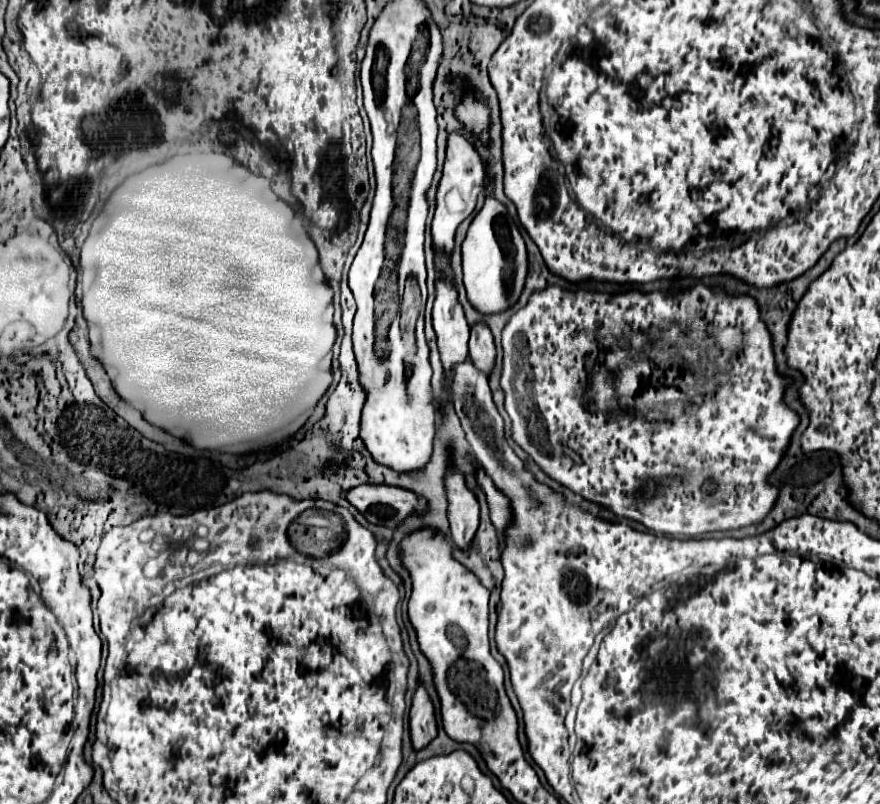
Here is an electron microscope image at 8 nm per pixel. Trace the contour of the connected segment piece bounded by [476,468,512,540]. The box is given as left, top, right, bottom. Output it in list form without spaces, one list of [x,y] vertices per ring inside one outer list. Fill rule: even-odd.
[[[478,468],[476,478],[478,478],[482,490],[486,492],[486,498],[488,498],[488,504],[490,504],[492,524],[496,526],[496,532],[498,532],[500,540],[504,540],[504,530],[506,530],[506,526],[510,524],[510,516],[512,516],[512,512],[510,512],[510,502],[508,502],[508,498],[506,498],[502,492],[496,490],[496,486],[494,486],[492,480],[484,474],[482,468]]]

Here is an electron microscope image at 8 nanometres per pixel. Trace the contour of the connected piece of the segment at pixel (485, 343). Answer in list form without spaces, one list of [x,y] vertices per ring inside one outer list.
[[[482,322],[470,330],[470,360],[482,374],[490,376],[496,362],[496,350],[488,326]]]

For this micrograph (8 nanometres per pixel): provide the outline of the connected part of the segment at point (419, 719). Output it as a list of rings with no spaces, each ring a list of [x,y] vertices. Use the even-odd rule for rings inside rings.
[[[418,688],[418,692],[414,694],[408,720],[410,720],[410,742],[414,750],[422,750],[436,738],[434,706],[424,688]]]

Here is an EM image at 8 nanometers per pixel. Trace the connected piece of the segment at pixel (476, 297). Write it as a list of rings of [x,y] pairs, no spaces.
[[[486,170],[484,180],[484,206],[474,216],[466,238],[462,242],[462,272],[464,272],[464,288],[468,302],[484,316],[498,314],[508,308],[512,308],[522,294],[526,272],[528,272],[528,254],[526,244],[520,236],[518,226],[510,218],[506,206],[498,200],[494,200],[494,194],[490,188],[494,186],[494,180],[490,180],[490,172]]]

